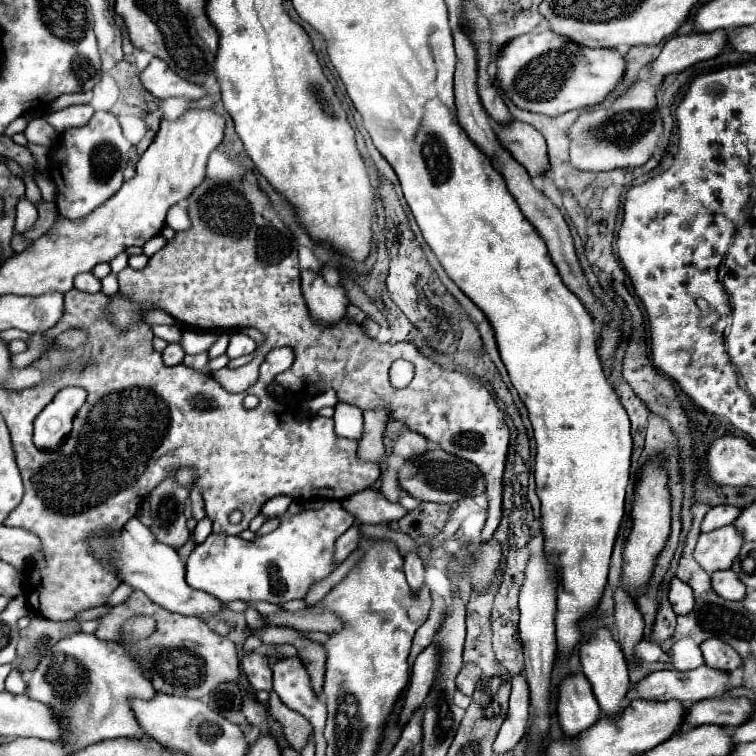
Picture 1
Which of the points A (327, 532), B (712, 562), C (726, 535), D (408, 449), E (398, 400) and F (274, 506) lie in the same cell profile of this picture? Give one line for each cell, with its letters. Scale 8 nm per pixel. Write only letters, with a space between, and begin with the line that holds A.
A
B C
D
E
F

